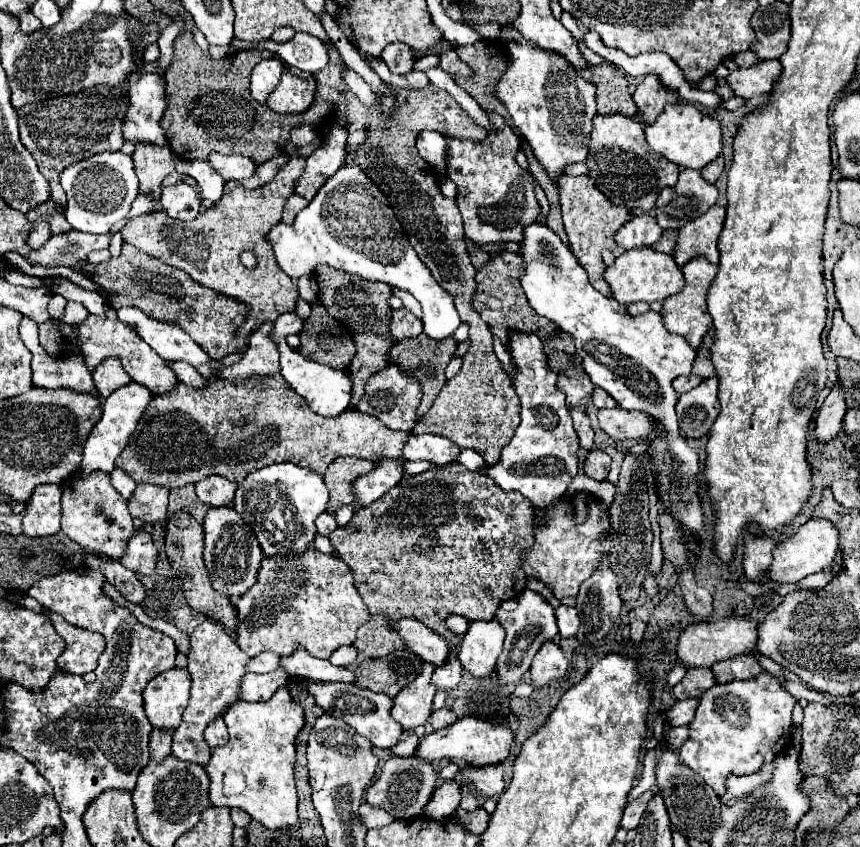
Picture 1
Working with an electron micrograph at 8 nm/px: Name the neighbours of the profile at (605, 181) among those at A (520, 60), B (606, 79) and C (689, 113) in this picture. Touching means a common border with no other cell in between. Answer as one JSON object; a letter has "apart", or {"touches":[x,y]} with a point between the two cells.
{"A":{"touches":[589,137]},"B":{"touches":[615,113]},"C":{"touches":[658,153]}}

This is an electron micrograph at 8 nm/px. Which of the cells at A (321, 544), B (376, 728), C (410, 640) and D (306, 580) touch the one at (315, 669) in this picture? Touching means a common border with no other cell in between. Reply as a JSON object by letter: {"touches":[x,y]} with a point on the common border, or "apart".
{"A":"apart","B":{"touches":[335,681]},"C":"apart","D":{"touches":[307,651]}}

